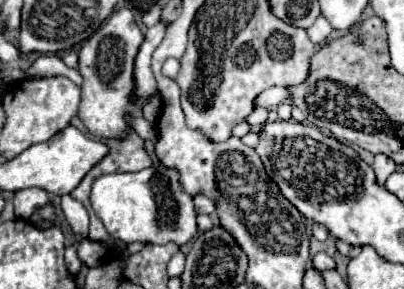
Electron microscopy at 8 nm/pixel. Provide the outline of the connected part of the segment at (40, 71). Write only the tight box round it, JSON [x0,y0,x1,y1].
[25,54,81,86]

